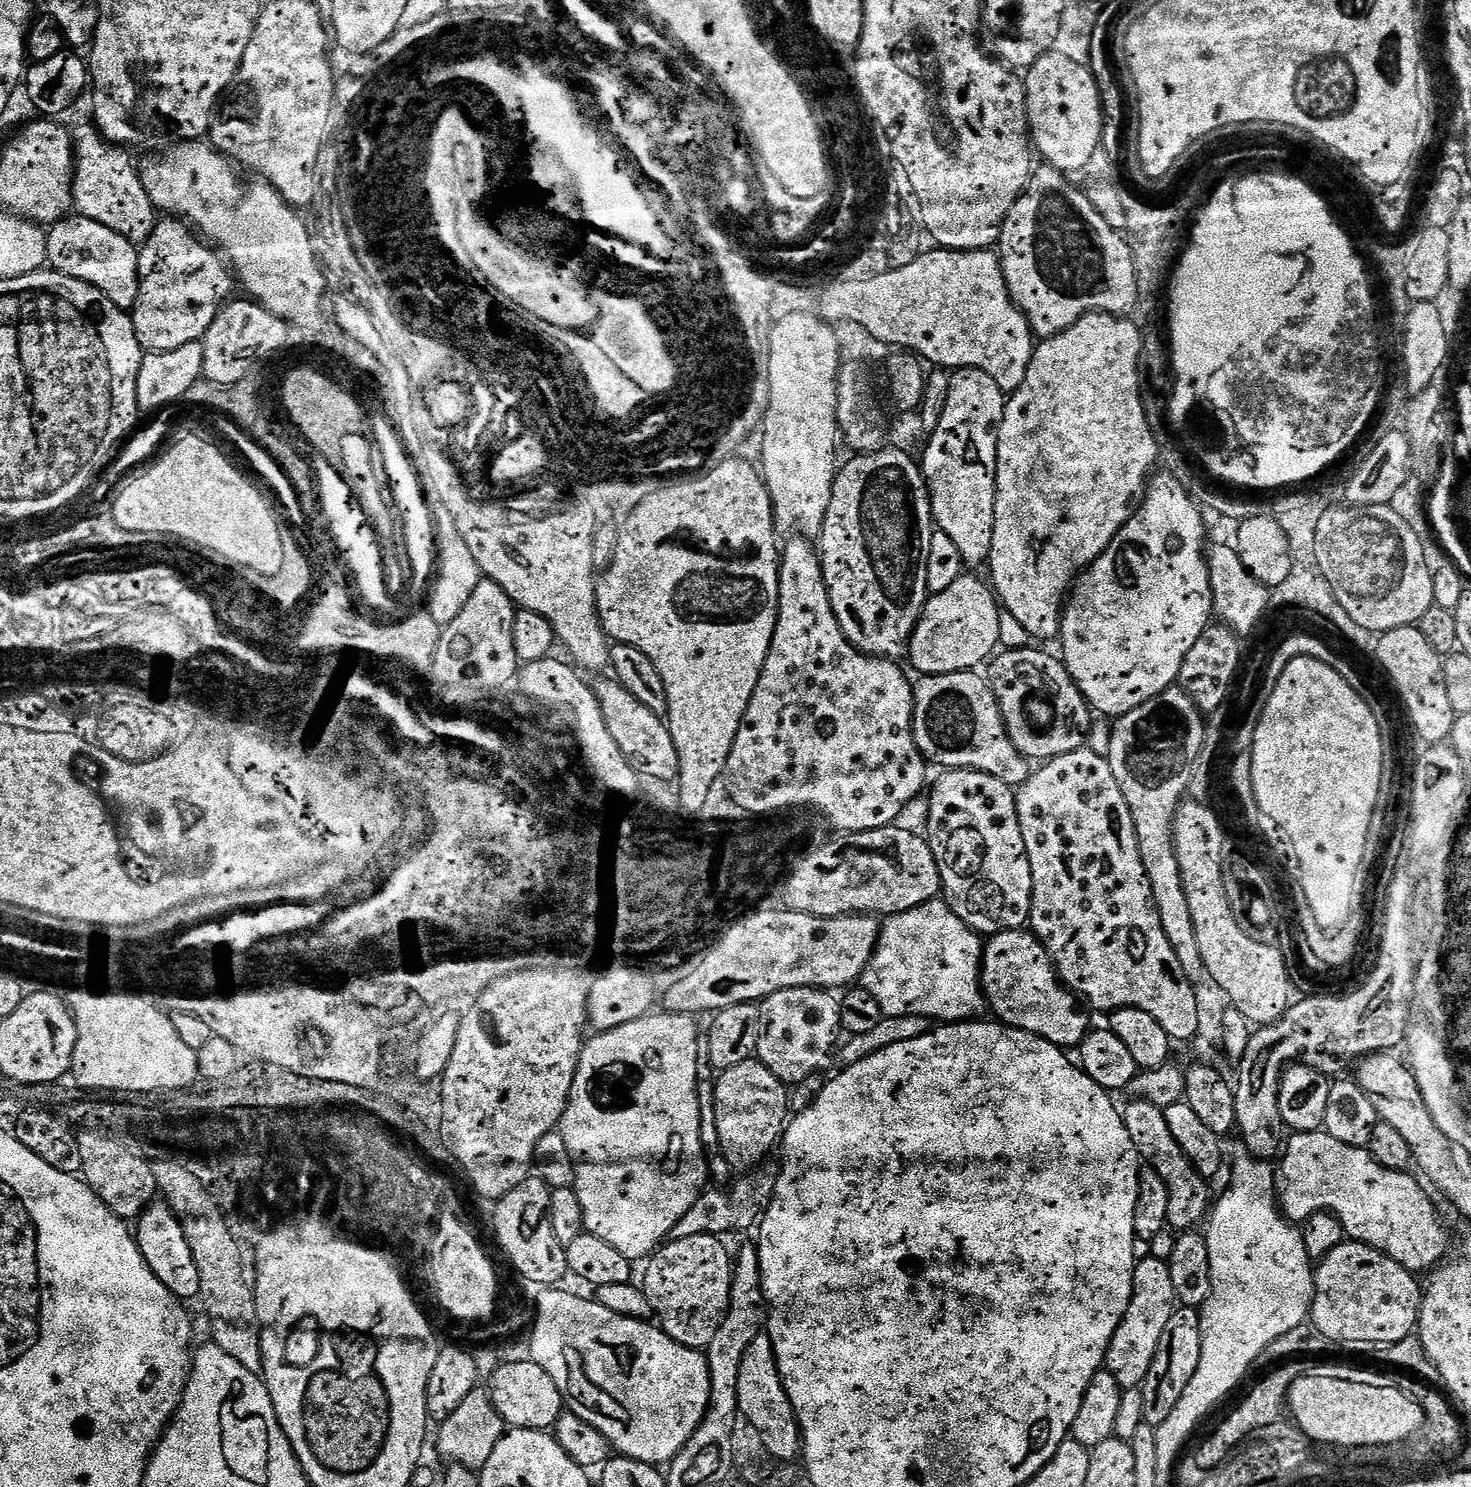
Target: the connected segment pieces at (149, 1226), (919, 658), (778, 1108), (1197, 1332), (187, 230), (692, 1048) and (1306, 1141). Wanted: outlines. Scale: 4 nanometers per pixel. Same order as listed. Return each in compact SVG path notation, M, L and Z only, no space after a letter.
M153 1202L134 1224L136 1245L142 1250L142 1258L146 1258L146 1266L181 1302L195 1301L200 1295L200 1271L194 1266L194 1254L190 1250L190 1242L182 1228L182 1222L172 1211L169 1204Z
M962 574L948 589L929 595L908 643L907 659L912 660L921 677L979 669L979 664L997 651L1002 608L995 591L984 584L976 574Z
M753 1058L733 1068L723 1069L716 1084L716 1136L720 1139L720 1148L724 1156L736 1170L752 1170L761 1163L768 1151L781 1143L785 1127L790 1119L789 1089L770 1069Z
M1177 1307L1172 1313L1170 1322L1166 1322L1166 1330L1158 1341L1158 1350L1154 1350L1154 1362L1150 1362L1150 1371L1144 1383L1140 1385L1142 1394L1142 1414L1144 1423L1157 1429L1174 1414L1174 1406L1186 1394L1186 1386L1190 1386L1190 1378L1198 1374L1198 1362L1202 1362L1202 1338L1204 1331L1200 1328L1200 1312L1195 1308Z
M179 218L157 219L153 232L143 244L139 245L138 251L140 254L140 285L138 286L138 298L130 310L130 315L141 348L145 353L169 352L178 350L180 346L203 341L206 330L210 330L210 322L214 322L220 309L233 295L234 276L225 257L215 247L205 243L185 221Z
M649 1014L643 1020L635 1020L629 1024L618 1026L609 1032L593 1035L580 1049L580 1061L576 1067L574 1086L570 1090L568 1105L564 1117L560 1119L558 1130L566 1138L566 1147L570 1150L570 1158L577 1164L576 1183L578 1202L582 1202L584 1227L590 1234L603 1238L614 1246L614 1250L626 1254L633 1262L643 1261L651 1257L671 1237L674 1226L688 1213L690 1206L698 1202L698 1198L706 1191L704 1184L708 1180L708 1160L704 1157L704 1144L700 1141L700 1096L696 1093L696 1075L702 1064L702 1048L696 1045L696 1020L690 1016L679 1014Z
M1323 1130L1297 1132L1289 1137L1278 1163L1278 1204L1289 1221L1303 1222L1319 1212L1333 1212L1342 1222L1344 1235L1349 1241L1369 1244L1374 1250L1384 1252L1407 1272L1424 1274L1441 1263L1443 1252L1448 1248L1448 1232L1419 1179L1416 1181L1408 1172L1382 1166L1368 1153L1367 1147L1346 1146L1346 1142L1330 1138L1330 1134Z

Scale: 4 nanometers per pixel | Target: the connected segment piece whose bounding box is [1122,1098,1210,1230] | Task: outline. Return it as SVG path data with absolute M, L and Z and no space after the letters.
M1132 1098L1129 1101L1129 1104L1123 1105L1122 1108L1126 1134L1130 1134L1130 1142L1134 1142L1137 1157L1147 1167L1155 1170L1166 1182L1170 1194L1168 1228L1172 1230L1199 1229L1210 1212L1209 1181L1201 1176L1200 1171L1188 1161L1186 1154L1182 1154L1182 1148L1178 1146L1178 1142L1174 1142L1174 1136L1170 1134L1170 1126L1166 1126L1164 1109L1145 1100Z

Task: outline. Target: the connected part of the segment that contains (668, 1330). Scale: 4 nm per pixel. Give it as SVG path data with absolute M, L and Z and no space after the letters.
M718 1236L669 1239L647 1261L642 1287L664 1332L687 1348L707 1349L728 1312L733 1257Z

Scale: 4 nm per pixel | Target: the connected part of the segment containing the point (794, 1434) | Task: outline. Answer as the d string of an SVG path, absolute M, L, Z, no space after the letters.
M767 1334L754 1338L750 1350L746 1350L746 1358L742 1358L742 1371L738 1374L738 1406L739 1415L743 1419L745 1416L760 1431L760 1440L773 1456L773 1461L796 1462L801 1459L800 1423L780 1377L772 1337Z

